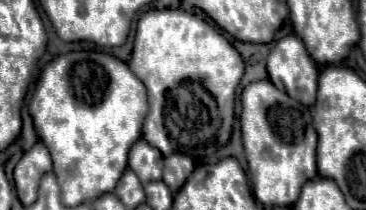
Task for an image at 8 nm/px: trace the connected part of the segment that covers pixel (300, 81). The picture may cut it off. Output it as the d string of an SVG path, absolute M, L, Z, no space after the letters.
M296 34L284 36L276 42L272 52L268 54L268 76L270 82L284 90L290 98L296 98L304 106L312 106L316 100L316 88L318 88L318 68L312 58L308 58L308 52L304 50L304 44Z

